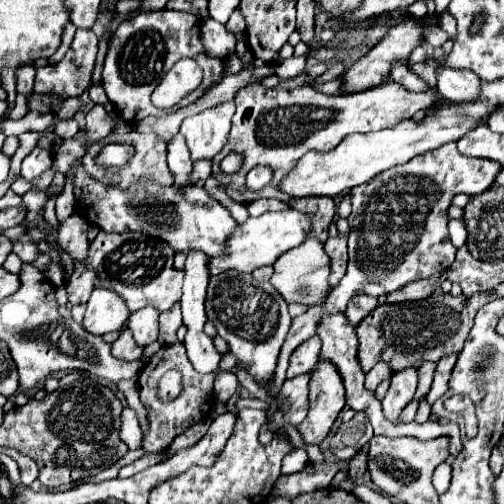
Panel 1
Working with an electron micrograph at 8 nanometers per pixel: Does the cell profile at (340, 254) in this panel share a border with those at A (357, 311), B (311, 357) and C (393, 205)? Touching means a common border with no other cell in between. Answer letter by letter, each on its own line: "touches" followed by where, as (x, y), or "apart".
A: apart
B: apart
C: touches (346, 265)

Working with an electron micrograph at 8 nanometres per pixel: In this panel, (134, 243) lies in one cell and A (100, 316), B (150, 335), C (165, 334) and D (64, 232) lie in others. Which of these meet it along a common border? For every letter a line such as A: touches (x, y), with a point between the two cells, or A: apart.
A: touches (113, 293)
B: touches (147, 306)
C: touches (168, 310)
D: touches (86, 254)

